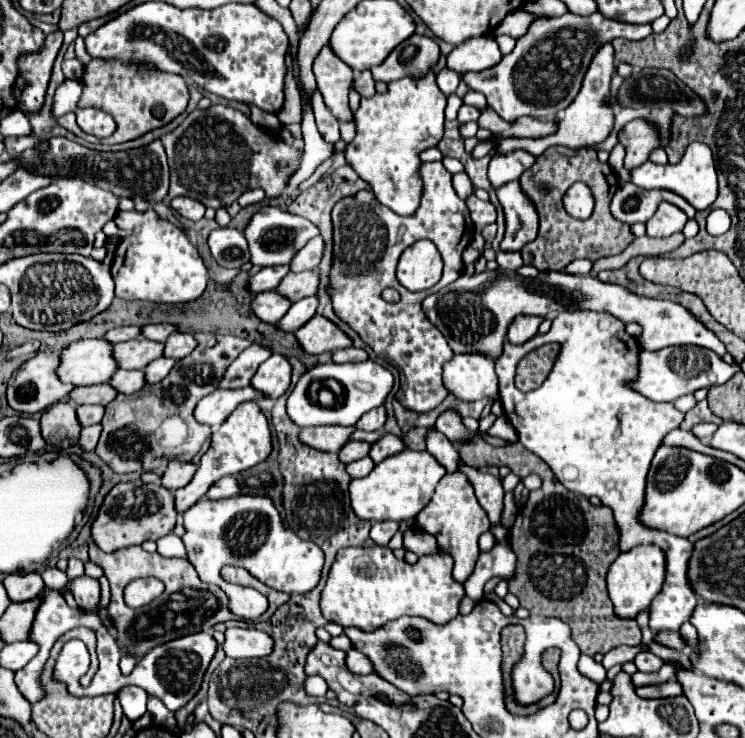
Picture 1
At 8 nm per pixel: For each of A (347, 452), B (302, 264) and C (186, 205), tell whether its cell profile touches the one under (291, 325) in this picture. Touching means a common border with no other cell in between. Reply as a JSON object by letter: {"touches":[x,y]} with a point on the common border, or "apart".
{"A":"apart","B":"apart","C":"apart"}

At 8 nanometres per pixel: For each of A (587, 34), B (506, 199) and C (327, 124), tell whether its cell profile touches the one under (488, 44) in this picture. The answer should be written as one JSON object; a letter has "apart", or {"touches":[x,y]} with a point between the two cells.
{"A":{"touches":[484,68]},"B":"apart","C":"apart"}

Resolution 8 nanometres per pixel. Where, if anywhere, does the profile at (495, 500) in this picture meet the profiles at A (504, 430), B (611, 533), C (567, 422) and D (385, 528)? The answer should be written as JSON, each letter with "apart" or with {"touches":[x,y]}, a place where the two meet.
{"A":"apart","B":{"touches":[470,466]},"C":"apart","D":"apart"}

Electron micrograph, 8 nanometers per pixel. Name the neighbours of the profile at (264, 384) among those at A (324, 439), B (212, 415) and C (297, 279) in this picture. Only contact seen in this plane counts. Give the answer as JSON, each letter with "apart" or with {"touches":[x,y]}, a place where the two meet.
{"A":"apart","B":{"touches":[257,390]},"C":"apart"}

